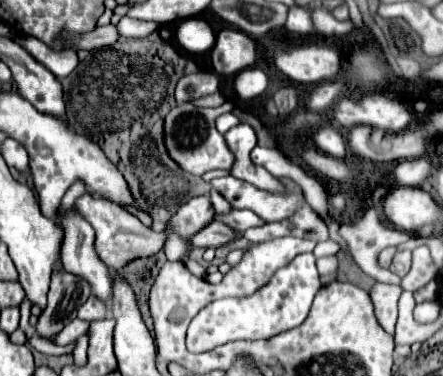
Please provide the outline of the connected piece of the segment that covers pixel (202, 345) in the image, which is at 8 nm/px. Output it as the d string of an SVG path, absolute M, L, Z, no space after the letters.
M313 252L298 255L290 265L282 267L260 291L256 291L252 297L244 299L218 299L206 305L190 323L186 347L192 353L204 353L218 345L224 345L226 341L236 339L266 339L272 335L278 335L282 331L288 331L292 327L298 327L312 305L312 299L316 291L322 287L318 271L316 271L316 257Z

